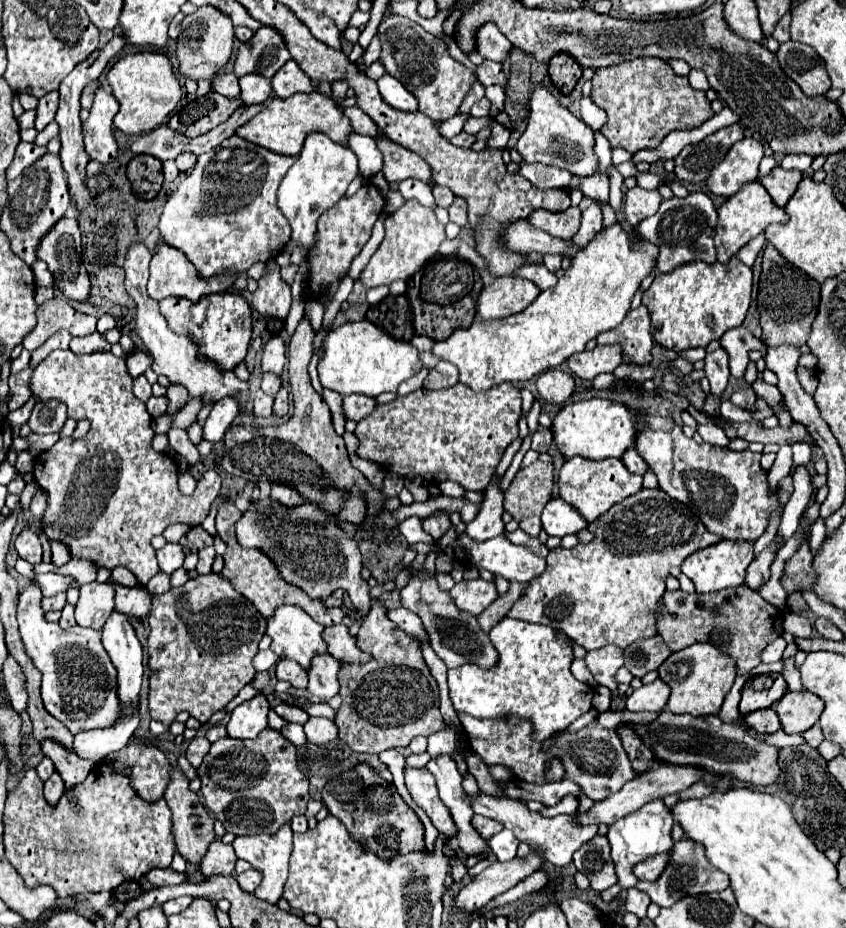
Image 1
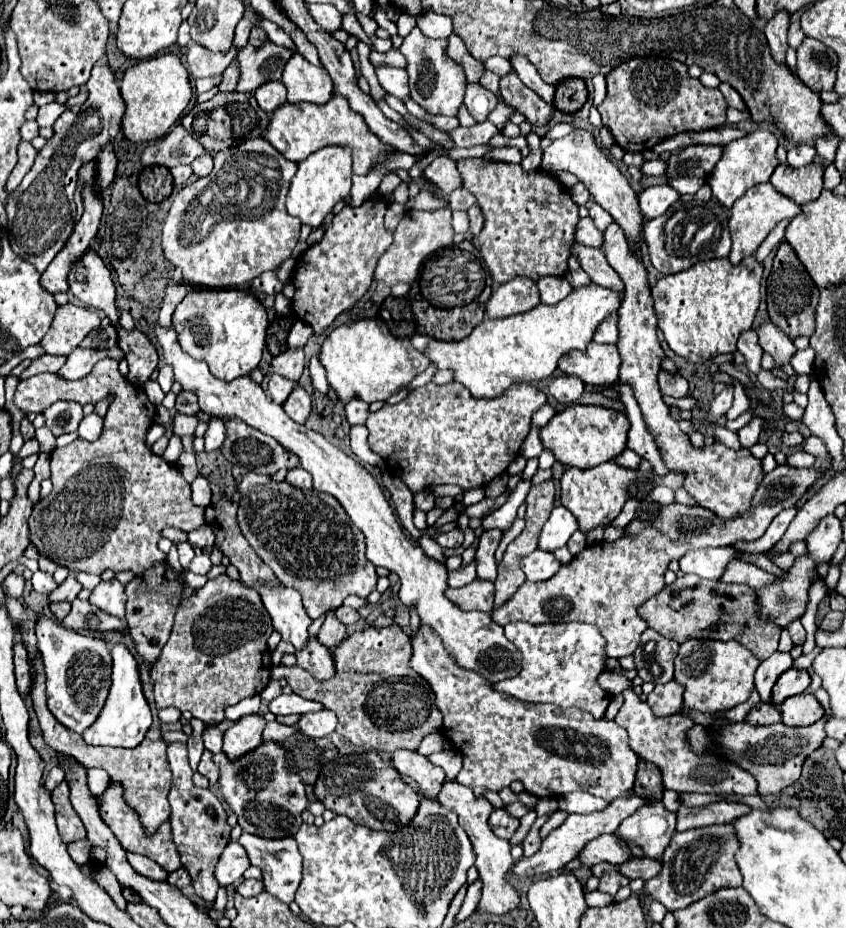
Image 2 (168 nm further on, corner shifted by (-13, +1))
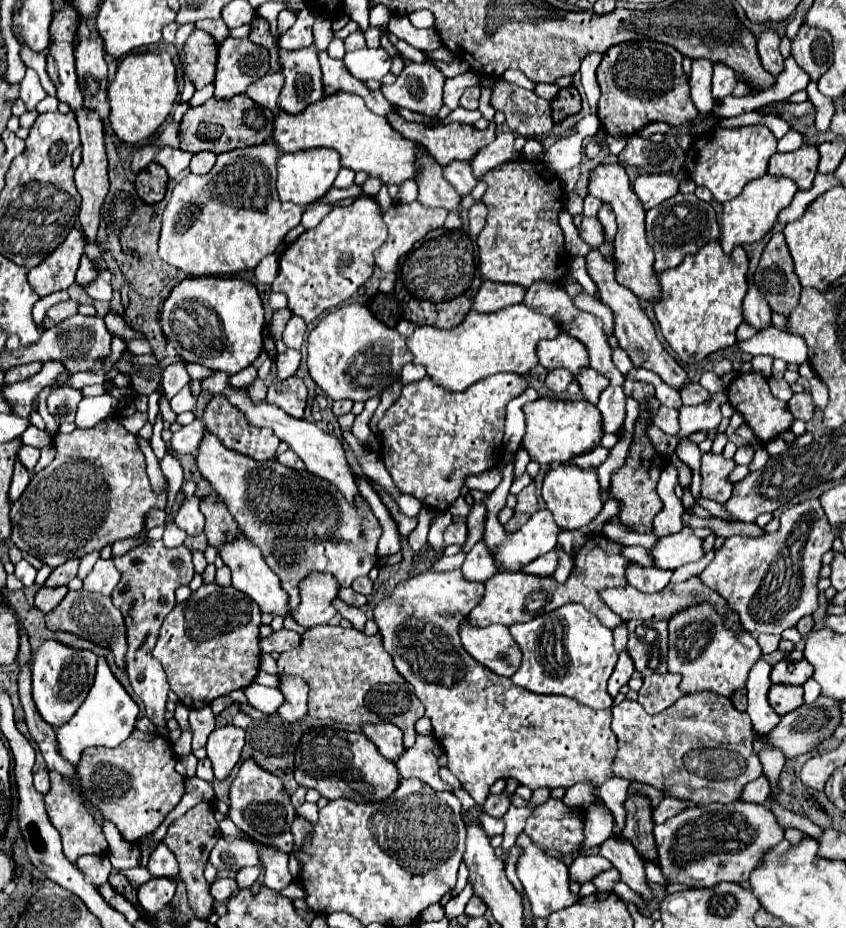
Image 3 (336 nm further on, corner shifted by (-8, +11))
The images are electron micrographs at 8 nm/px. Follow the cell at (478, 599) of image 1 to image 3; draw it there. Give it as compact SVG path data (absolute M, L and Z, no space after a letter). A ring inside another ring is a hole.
M460 570L454 572L422 572L406 582L400 582L392 594L380 600L374 608L374 620L384 636L384 648L392 654L396 670L412 684L414 694L426 708L426 716L432 720L434 738L446 750L448 768L460 780L464 790L484 804L490 794L490 786L496 780L514 778L530 790L536 788L570 788L578 782L590 782L596 790L610 778L614 778L612 766L616 760L618 738L612 732L612 708L594 710L568 696L544 696L528 692L516 686L510 678L496 676L484 668L468 652L464 652L458 636L458 626L452 620L462 620L470 614L484 596L484 582L470 582Z

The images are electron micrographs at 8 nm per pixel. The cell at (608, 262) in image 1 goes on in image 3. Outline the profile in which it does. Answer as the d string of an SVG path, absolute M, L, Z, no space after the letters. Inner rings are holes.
M522 302L492 314L478 314L472 310L462 324L450 330L418 326L406 344L414 354L414 364L426 366L428 376L436 384L462 392L474 382L500 372L530 372L534 366L538 366L538 342L558 334L562 334L558 316L542 314Z

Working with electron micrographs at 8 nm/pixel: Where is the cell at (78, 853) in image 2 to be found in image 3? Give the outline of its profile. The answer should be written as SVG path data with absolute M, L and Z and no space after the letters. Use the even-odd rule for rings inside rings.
M106 854L104 856L80 856L76 860L76 866L96 886L106 884L108 882L108 876L112 872L112 864L110 864L110 860L108 860Z

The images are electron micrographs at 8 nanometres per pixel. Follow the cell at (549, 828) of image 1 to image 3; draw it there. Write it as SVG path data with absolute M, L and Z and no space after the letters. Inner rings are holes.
M610 836L608 840L604 840L600 844L600 856L608 858L614 864L614 868L620 872L620 880L626 882L634 892L638 892L646 900L652 898L652 894L646 886L644 864L628 840Z

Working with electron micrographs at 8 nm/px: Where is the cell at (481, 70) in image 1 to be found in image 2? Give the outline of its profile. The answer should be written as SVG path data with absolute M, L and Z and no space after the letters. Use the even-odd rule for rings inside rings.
M517 74L501 78L501 98L515 112L521 112L531 126L547 126L553 118L553 106L537 98L537 94L517 78Z

